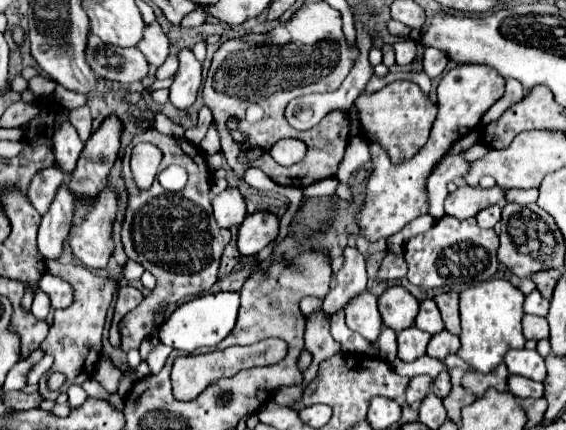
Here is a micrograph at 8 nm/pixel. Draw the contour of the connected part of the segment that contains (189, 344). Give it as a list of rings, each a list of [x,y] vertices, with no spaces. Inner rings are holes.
[[[219,291],[219,293],[209,293],[195,297],[183,305],[179,305],[169,319],[159,327],[159,339],[181,351],[195,351],[197,347],[215,347],[235,325],[239,311],[239,293],[235,291]]]

